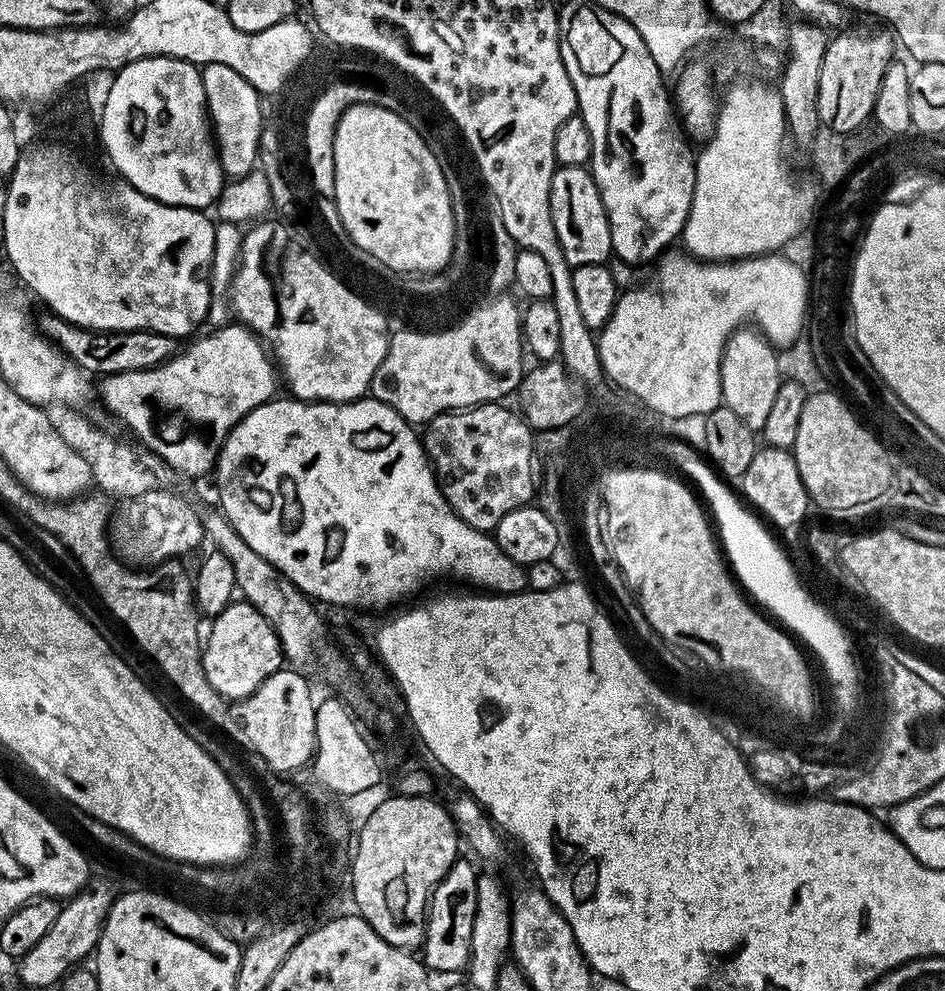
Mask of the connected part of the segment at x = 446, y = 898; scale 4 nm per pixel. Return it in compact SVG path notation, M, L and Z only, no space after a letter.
M458 858L454 861L450 870L442 878L442 882L438 882L432 889L424 925L422 963L433 973L463 973L468 966L470 934L474 934L474 914L478 902L478 882L476 881L478 869L471 859L468 860Z

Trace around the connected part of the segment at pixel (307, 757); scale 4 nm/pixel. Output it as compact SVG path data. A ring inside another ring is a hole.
M281 668L259 687L255 694L235 701L231 707L245 741L267 760L276 774L307 765L315 753L315 710L309 679L293 668Z

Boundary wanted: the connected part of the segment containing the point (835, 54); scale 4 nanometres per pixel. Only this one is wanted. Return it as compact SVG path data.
M841 31L841 36L833 35L828 42L828 49L824 55L824 61L822 62L822 78L818 78L818 102L816 103L816 109L820 115L820 123L823 127L829 128L832 132L853 132L855 128L860 128L863 124L869 123L872 111L874 110L874 102L878 98L878 86L882 86L882 74L886 74L886 66L891 64L894 59L894 53L892 53L892 44L894 48L894 40L887 31L884 32L844 32Z

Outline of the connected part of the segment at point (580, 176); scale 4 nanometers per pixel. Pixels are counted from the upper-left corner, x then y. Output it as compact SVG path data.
M557 167L550 182L550 214L554 218L554 230L558 234L558 242L562 246L562 254L566 254L568 264L577 268L609 263L613 255L610 226L596 179L587 167Z

